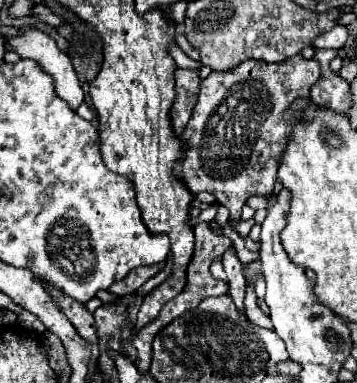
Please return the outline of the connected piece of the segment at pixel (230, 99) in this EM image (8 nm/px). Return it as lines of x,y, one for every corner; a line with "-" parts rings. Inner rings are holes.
300,54
284,62
264,62
264,60
246,60
228,72
212,72
200,88
198,102
192,110
192,116
182,132
182,140
188,142
186,156
174,166
174,174
180,176
192,194
212,192
216,202
230,210
230,220
240,222
242,206
250,196
258,192
274,190
276,168
286,138
290,134
292,122
282,116
282,112
292,104
294,98
310,96
312,84
320,76
320,66
316,60
306,60

